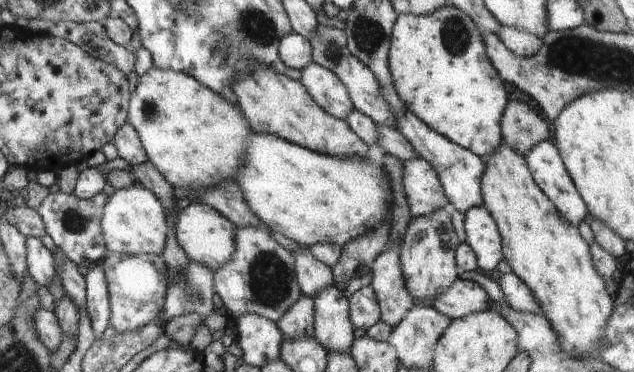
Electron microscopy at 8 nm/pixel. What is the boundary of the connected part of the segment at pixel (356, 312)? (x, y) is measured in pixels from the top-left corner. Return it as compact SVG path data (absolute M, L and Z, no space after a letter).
M366 286L349 297L350 321L355 329L370 329L380 320L381 309L372 286Z

